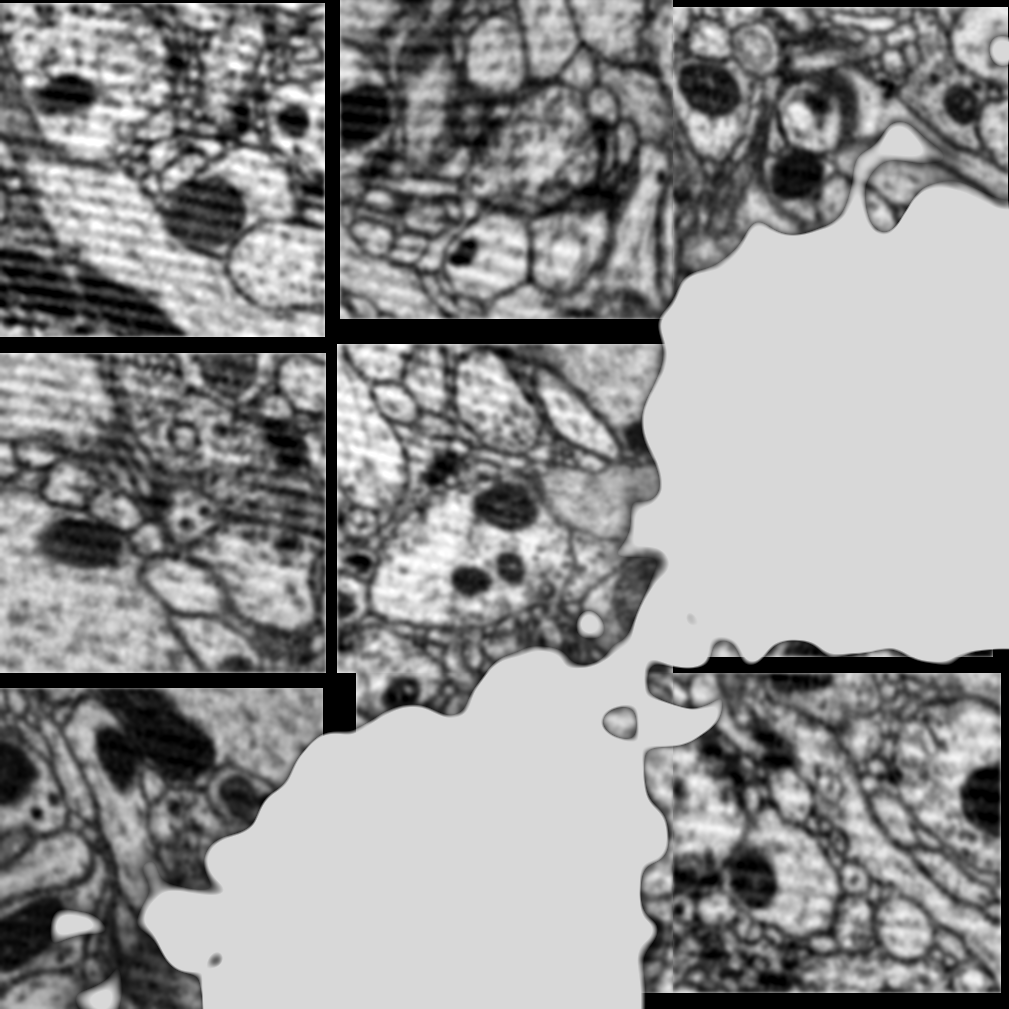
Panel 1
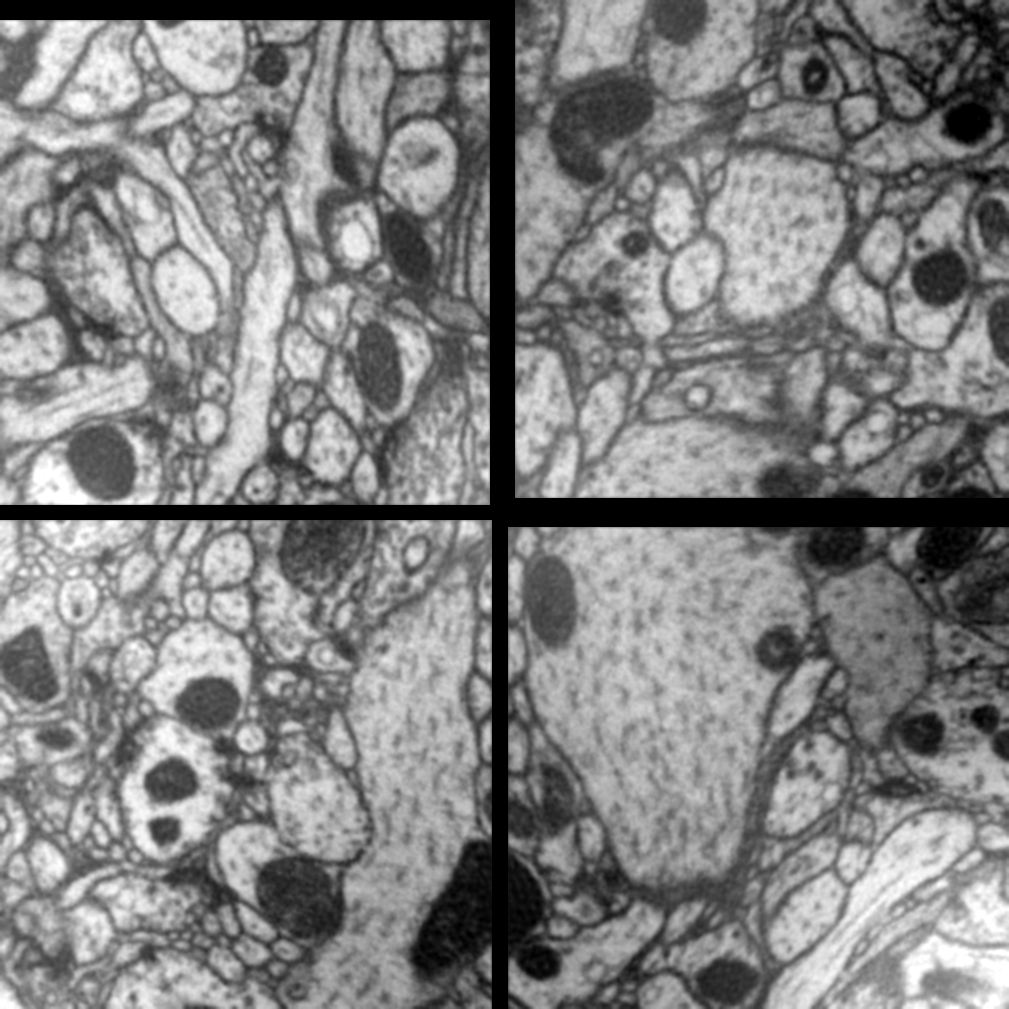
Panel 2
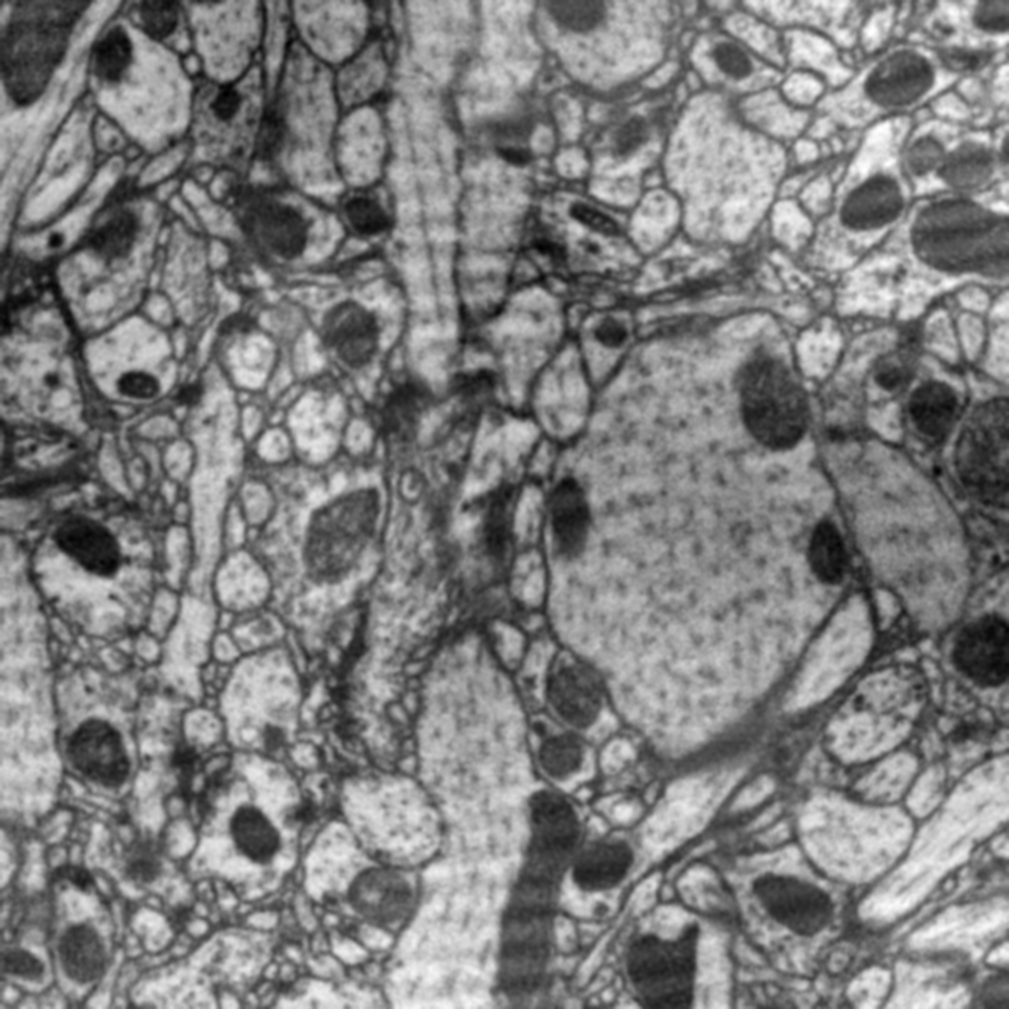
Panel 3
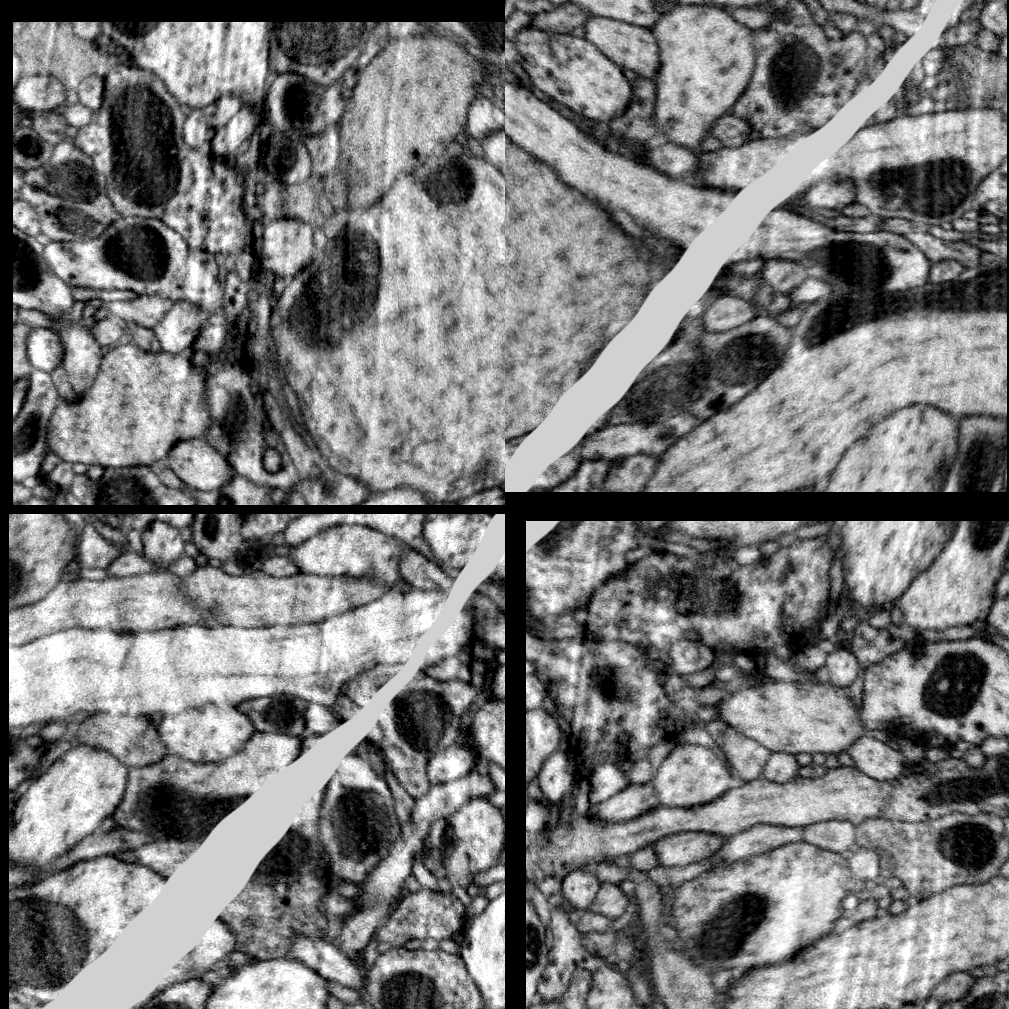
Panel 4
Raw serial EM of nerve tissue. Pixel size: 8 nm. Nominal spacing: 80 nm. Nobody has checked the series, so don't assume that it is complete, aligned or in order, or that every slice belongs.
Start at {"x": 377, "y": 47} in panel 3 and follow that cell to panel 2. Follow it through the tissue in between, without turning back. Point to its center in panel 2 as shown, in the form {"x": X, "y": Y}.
{"x": 416, "y": 95}

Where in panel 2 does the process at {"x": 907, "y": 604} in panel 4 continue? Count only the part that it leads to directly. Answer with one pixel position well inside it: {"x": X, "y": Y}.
{"x": 297, "y": 893}

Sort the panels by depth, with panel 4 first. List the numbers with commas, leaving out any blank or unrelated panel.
4, 3, 1, 2

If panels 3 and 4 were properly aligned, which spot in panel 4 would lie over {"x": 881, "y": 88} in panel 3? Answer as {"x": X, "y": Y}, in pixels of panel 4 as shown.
{"x": 29, "y": 278}

